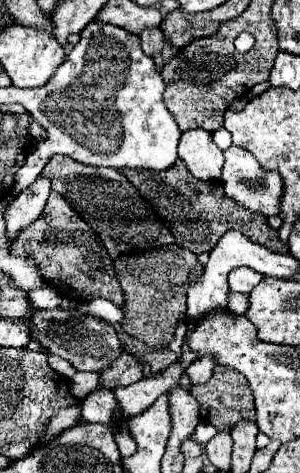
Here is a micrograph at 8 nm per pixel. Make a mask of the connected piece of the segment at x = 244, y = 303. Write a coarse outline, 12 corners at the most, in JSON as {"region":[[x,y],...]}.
{"region":[[229,293],[227,307],[245,315],[249,295]]}

